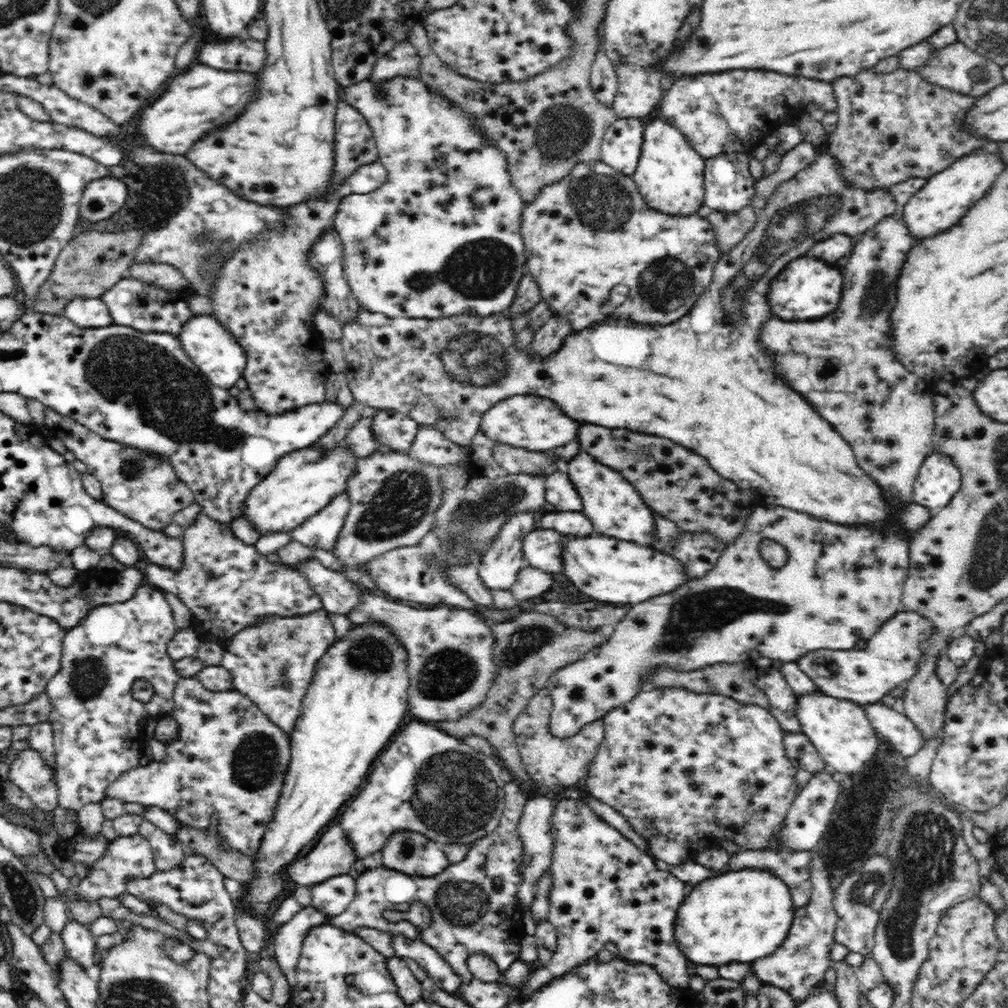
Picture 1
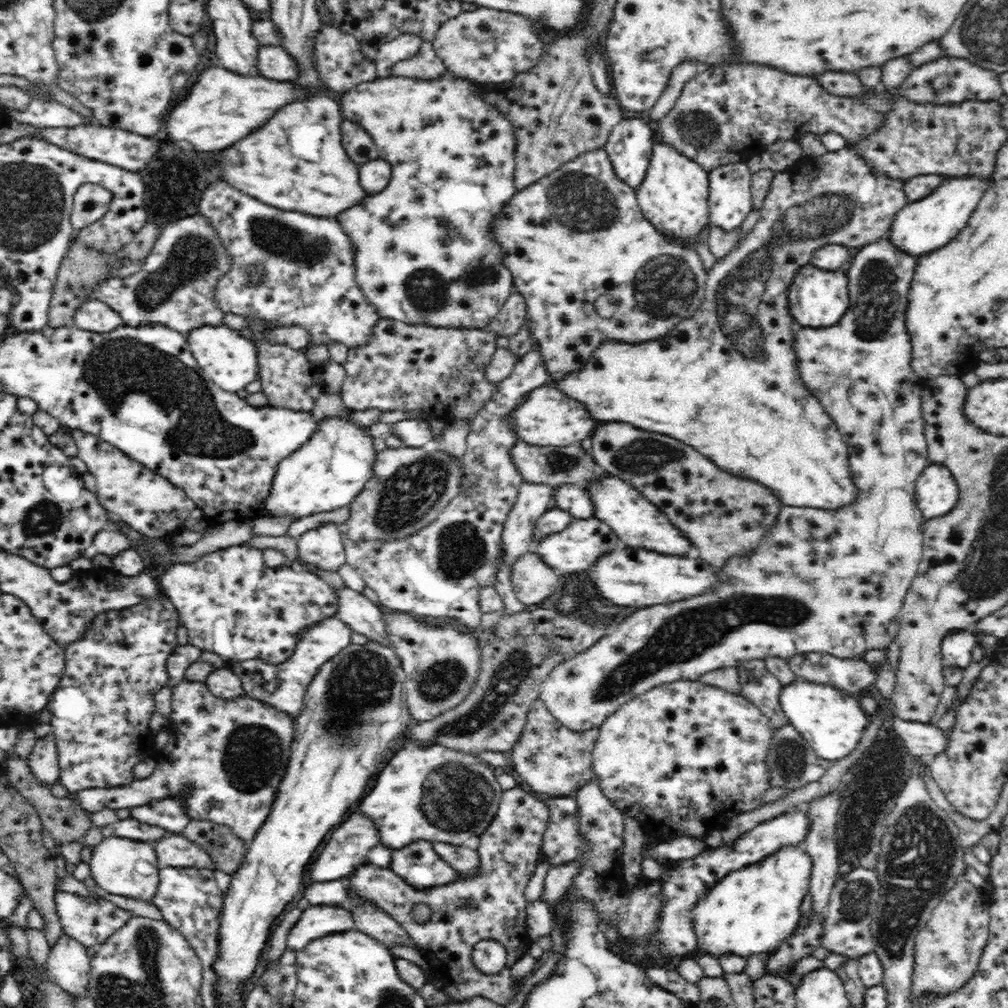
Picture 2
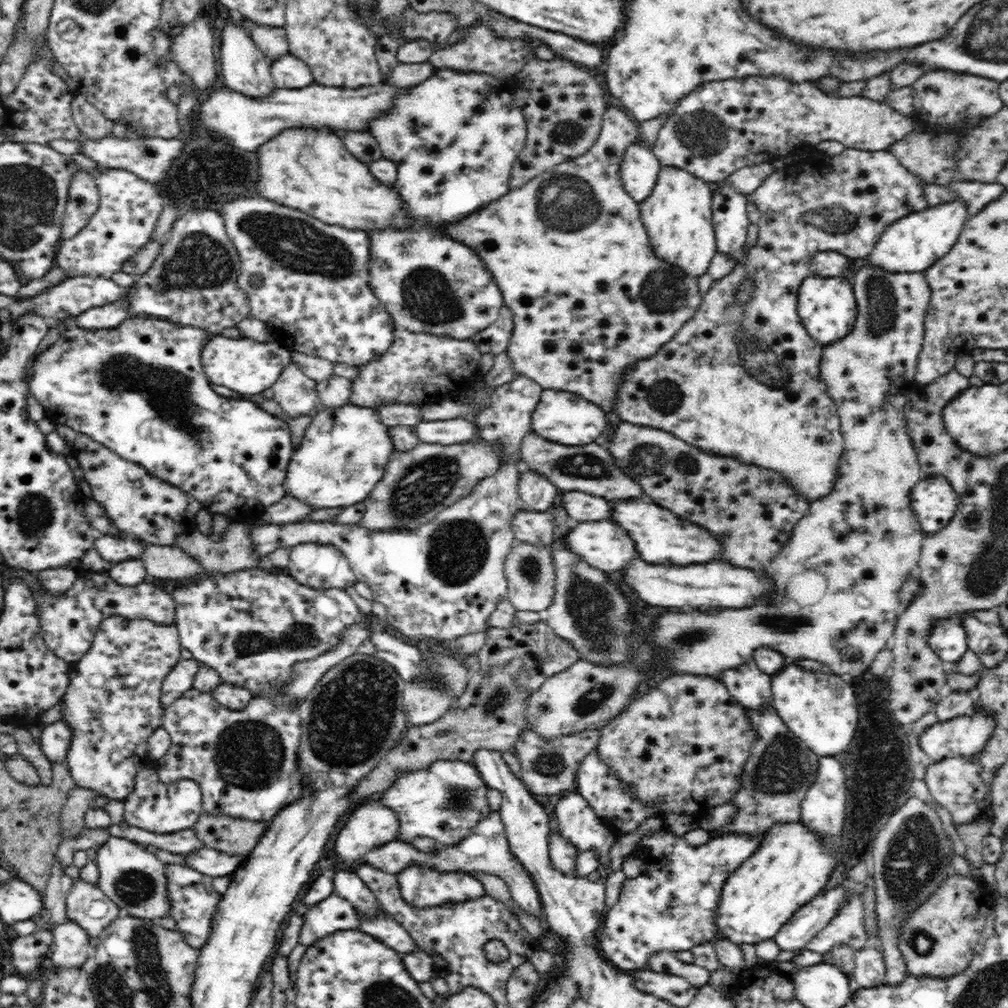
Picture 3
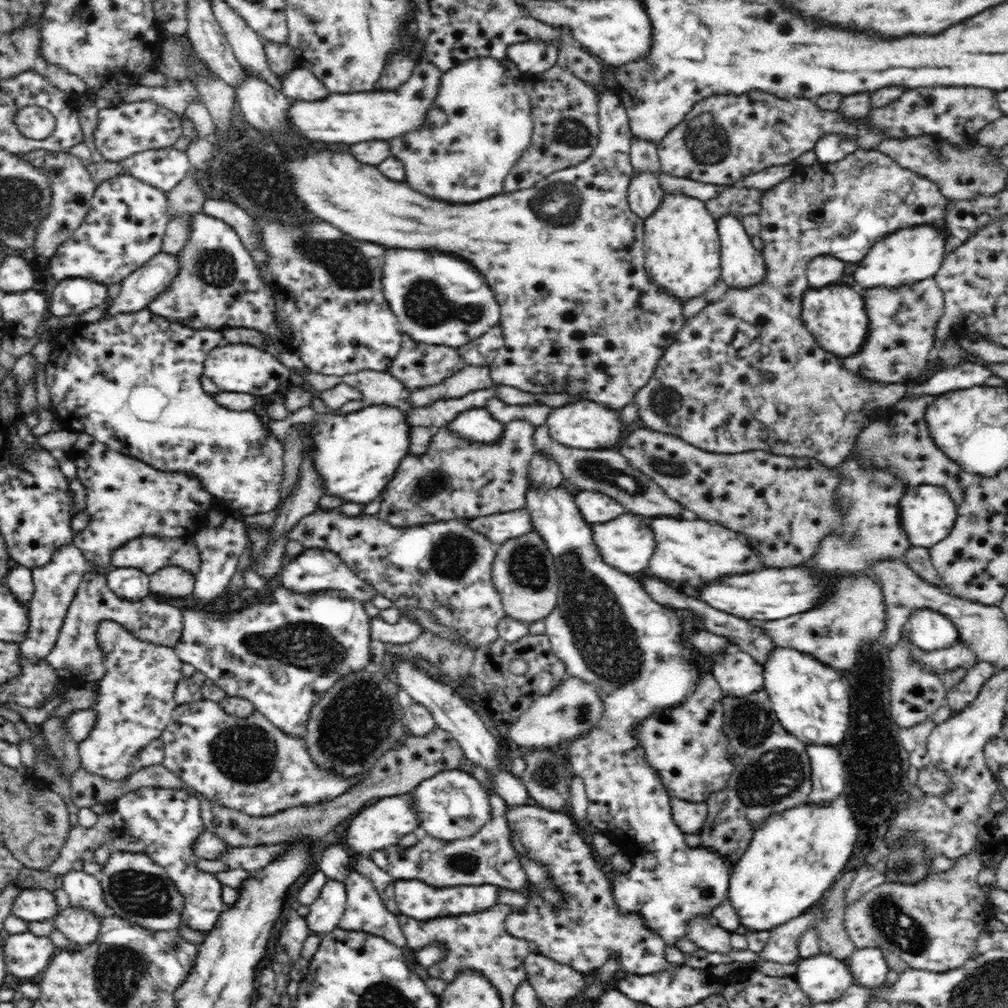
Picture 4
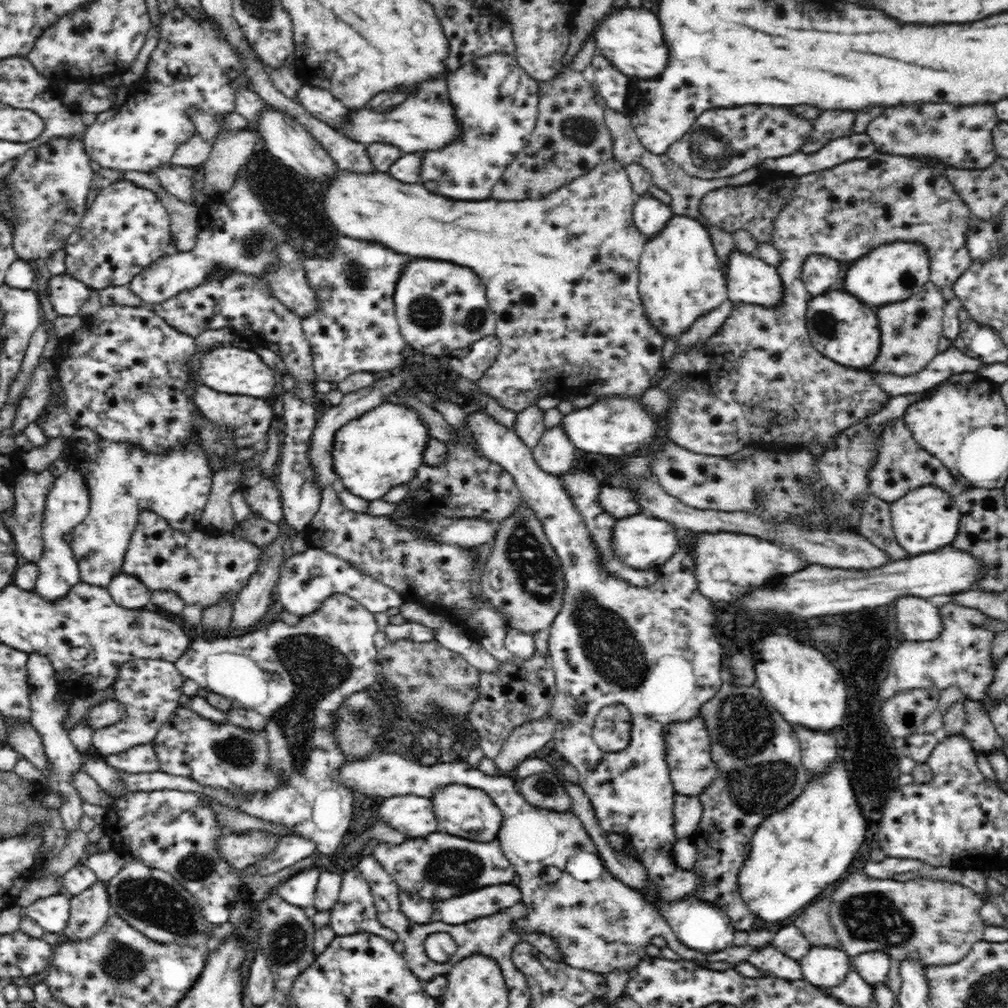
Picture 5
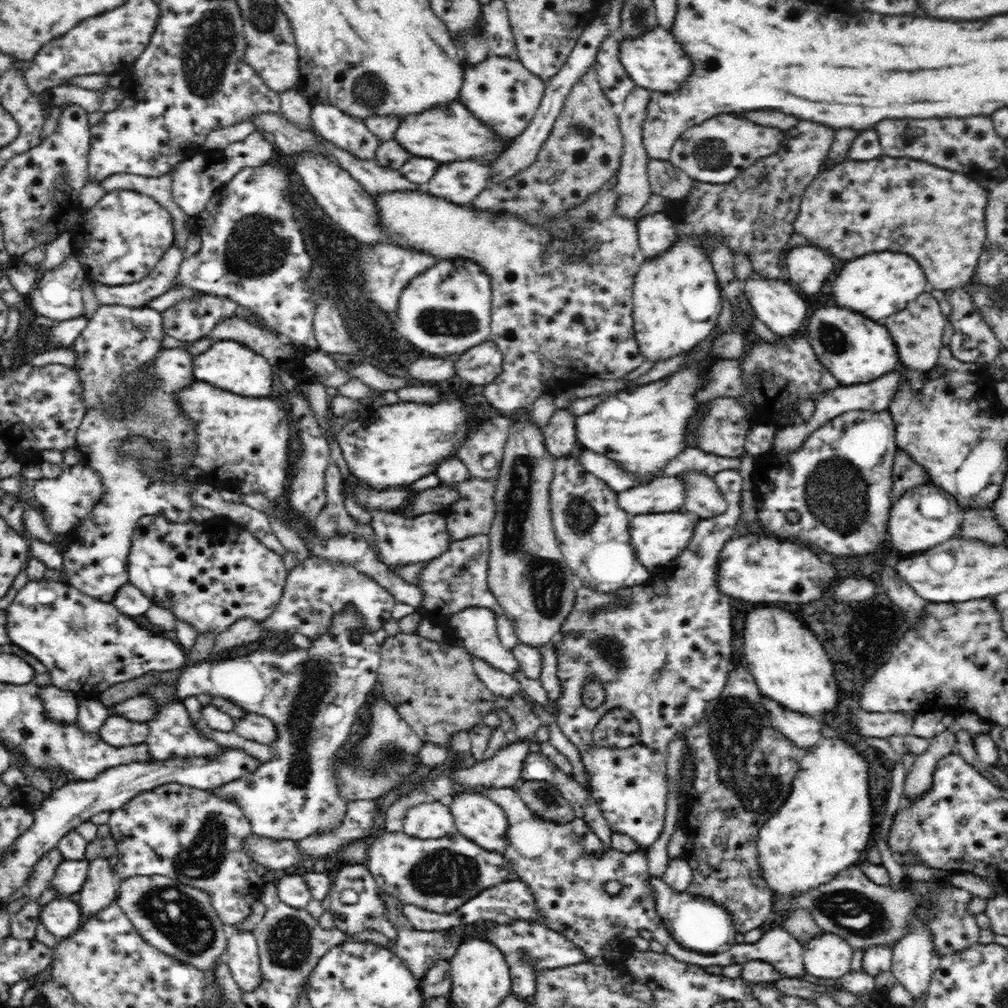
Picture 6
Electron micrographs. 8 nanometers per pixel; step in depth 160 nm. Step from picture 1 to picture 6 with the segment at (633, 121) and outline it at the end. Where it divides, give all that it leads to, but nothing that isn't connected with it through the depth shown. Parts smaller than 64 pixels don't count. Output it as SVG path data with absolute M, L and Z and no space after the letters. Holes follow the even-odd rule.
M664 211L641 218L637 222L637 235L646 261L665 253L677 238L676 226Z

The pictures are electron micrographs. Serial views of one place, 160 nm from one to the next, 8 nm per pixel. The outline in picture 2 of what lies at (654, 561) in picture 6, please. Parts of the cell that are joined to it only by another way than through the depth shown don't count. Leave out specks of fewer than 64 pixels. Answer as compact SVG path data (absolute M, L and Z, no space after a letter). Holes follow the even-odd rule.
M594 518L584 520L574 520L562 532L544 537L539 544L534 544L536 553L552 569L560 575L568 575L583 572L592 563L600 560L598 556L604 556L614 549L620 549L624 545L612 530L604 522Z

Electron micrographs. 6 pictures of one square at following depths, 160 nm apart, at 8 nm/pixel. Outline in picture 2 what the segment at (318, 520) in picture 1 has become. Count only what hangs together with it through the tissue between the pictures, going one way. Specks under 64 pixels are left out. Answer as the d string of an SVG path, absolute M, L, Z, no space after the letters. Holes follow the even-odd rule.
M324 524L320 528L310 529L297 537L296 549L298 549L298 560L295 566L304 568L317 575L318 571L328 571L338 573L341 566L346 563L345 548L340 539L341 529L336 524Z

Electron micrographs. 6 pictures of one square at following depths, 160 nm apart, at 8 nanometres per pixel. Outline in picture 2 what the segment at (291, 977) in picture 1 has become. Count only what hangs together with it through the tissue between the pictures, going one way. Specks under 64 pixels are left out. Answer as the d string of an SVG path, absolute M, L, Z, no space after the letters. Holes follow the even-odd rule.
M311 905L290 930L287 948L299 951L312 940L355 929L354 917L344 905Z

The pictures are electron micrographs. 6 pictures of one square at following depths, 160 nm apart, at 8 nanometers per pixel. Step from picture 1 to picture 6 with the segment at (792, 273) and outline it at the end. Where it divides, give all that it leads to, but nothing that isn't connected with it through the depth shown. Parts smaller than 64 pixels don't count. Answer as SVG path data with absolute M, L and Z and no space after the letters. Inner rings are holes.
M838 305L824 306L814 312L814 316L810 318L810 322L805 328L808 329L808 338L813 346L815 356L844 387L870 384L885 374L899 370L899 354L897 354L897 348L889 330L882 322L872 321L862 313L856 314L856 312L850 312L850 309L844 309Z

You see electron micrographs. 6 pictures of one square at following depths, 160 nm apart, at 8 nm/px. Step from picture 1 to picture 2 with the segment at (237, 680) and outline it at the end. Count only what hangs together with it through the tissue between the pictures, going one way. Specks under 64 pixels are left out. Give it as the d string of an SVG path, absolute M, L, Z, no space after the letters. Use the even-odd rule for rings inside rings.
M337 617L327 618L309 628L301 636L292 656L284 664L272 665L265 664L262 660L246 660L246 662L234 664L230 669L240 677L246 695L271 704L274 708L287 712L295 718L301 713L305 692L320 667L352 643L353 633L353 630Z

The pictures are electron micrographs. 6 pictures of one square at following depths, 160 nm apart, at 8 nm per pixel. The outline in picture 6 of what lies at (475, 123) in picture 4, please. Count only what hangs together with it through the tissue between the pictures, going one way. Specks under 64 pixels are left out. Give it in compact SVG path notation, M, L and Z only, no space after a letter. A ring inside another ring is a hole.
M491 55L479 65L465 69L459 100L502 140L512 140L532 122L545 88L546 81L530 72L519 60ZM472 160L440 163L433 174L434 178L428 182L427 190L448 202L469 204L489 187L488 174L491 174L492 167Z

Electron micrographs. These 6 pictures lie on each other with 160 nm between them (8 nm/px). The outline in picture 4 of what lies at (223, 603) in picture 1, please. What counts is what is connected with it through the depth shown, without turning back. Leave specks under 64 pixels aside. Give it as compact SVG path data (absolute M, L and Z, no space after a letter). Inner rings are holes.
M282 586L274 590L270 604L250 604L228 614L208 614L204 610L183 612L180 642L175 646L182 663L188 663L218 685L228 697L250 701L284 733L302 740L307 733L309 712L315 702L344 675L364 672L372 662L370 656L371 619L364 604L341 590L296 593Z

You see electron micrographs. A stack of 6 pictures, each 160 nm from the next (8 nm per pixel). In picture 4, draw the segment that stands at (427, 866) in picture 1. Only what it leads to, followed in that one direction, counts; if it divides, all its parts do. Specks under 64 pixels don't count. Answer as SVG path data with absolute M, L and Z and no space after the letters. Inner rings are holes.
M398 880L395 882L395 902L401 914L418 921L440 917L455 917L462 914L478 914L498 903L502 889L493 885L432 887L419 880Z

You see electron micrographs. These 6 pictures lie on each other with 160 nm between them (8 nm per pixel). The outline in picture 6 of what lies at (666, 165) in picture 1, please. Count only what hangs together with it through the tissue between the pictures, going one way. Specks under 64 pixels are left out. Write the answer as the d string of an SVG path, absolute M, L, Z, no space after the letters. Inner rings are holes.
M676 238L676 242L656 258L648 258L637 270L632 290L632 322L636 343L644 361L664 362L675 356L686 356L692 352L716 328L720 310L722 310L722 294L716 278L716 272L700 246L700 238Z

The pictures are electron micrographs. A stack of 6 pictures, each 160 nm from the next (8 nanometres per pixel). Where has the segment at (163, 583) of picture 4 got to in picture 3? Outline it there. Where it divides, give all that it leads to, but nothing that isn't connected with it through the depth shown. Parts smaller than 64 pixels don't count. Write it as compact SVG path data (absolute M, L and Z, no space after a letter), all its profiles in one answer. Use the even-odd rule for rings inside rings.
M143 543L143 561L145 569L154 580L194 582L189 573L196 571L199 564L196 559L187 555L180 547L174 545L158 546Z

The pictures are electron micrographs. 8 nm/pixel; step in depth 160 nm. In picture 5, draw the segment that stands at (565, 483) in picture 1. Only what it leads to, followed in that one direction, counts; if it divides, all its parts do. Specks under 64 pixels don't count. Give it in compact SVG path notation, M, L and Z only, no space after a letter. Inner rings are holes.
M603 484L598 495L600 506L614 519L642 513L635 490Z

